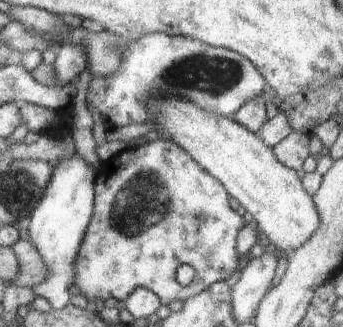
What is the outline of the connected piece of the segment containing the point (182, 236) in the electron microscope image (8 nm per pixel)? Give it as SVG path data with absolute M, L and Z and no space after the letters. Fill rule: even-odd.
M159 137L157 140L147 142L142 145L131 145L125 148L116 155L111 156L111 159L102 161L96 169L96 178L94 185L94 212L85 232L77 257L75 257L75 269L72 277L74 278L75 287L79 287L82 295L91 301L96 299L111 299L115 297L119 302L125 301L137 288L147 288L155 293L163 305L169 305L172 301L184 302L189 297L201 293L215 282L226 280L231 277L239 267L240 253L237 249L237 236L239 230L247 224L243 216L239 215L229 206L230 196L227 190L217 181L210 173L207 173L182 147L168 139L167 137ZM186 263L195 269L194 280L190 285L180 285L176 279L176 271L180 265Z

